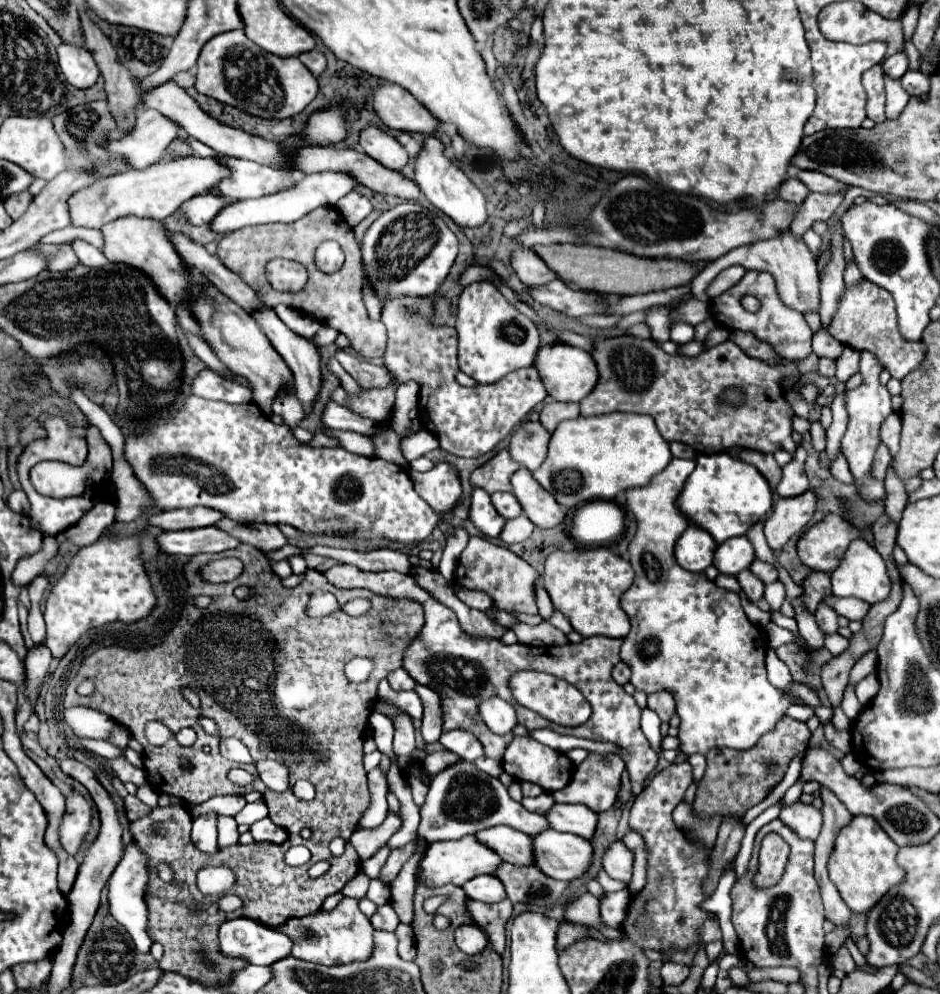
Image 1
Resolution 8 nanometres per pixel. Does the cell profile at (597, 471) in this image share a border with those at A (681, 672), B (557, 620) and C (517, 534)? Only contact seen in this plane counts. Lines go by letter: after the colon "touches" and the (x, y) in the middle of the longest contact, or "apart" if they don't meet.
A: touches (651, 478)
B: apart
C: apart

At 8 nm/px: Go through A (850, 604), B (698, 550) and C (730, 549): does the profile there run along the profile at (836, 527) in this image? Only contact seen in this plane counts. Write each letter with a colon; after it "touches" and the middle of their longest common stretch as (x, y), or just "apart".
A: apart
B: apart
C: apart

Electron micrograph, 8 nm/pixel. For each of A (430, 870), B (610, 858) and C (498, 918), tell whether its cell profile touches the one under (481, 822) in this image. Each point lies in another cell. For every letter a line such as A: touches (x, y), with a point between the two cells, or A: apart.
A: touches (451, 839)
B: apart
C: apart

